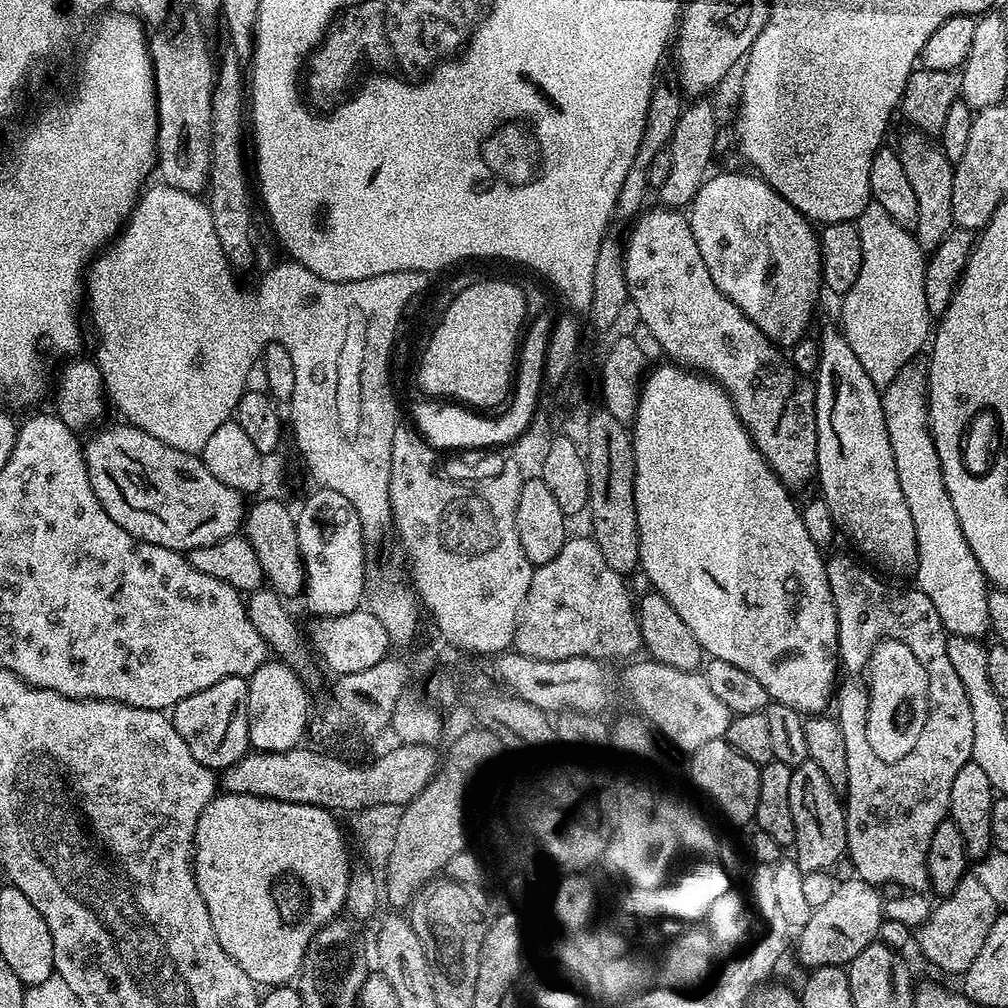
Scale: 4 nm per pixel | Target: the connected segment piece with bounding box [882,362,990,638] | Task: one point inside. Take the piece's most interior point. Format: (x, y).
(947, 572)

